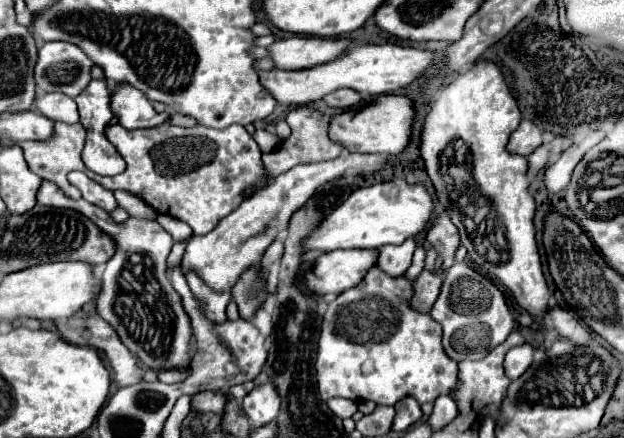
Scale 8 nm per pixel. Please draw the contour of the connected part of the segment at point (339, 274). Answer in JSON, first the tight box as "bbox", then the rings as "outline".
{"bbox":[303,250,377,296],"outline":[[[333,250],[321,254],[315,268],[303,276],[305,288],[317,296],[337,296],[357,286],[375,262],[377,250]]]}

